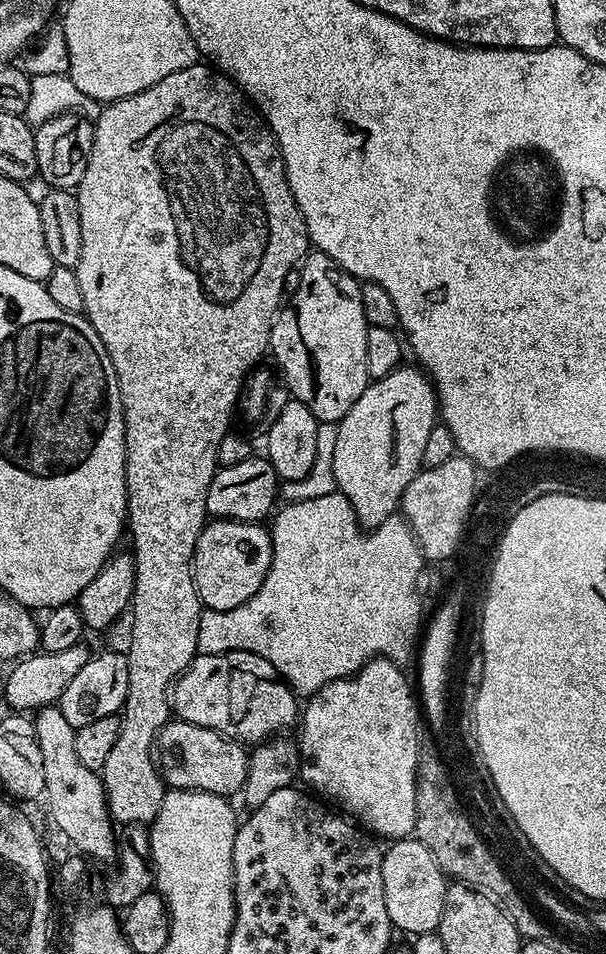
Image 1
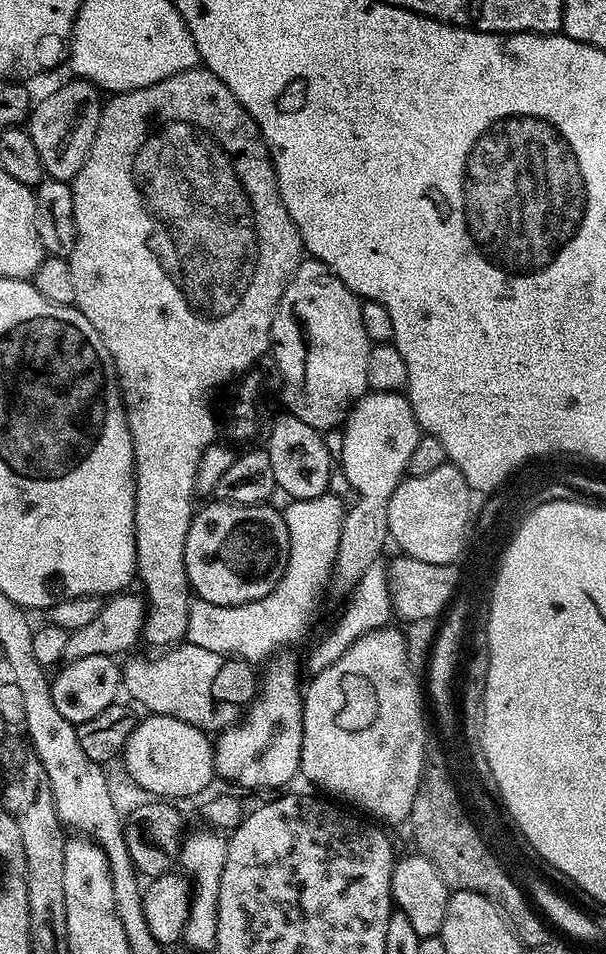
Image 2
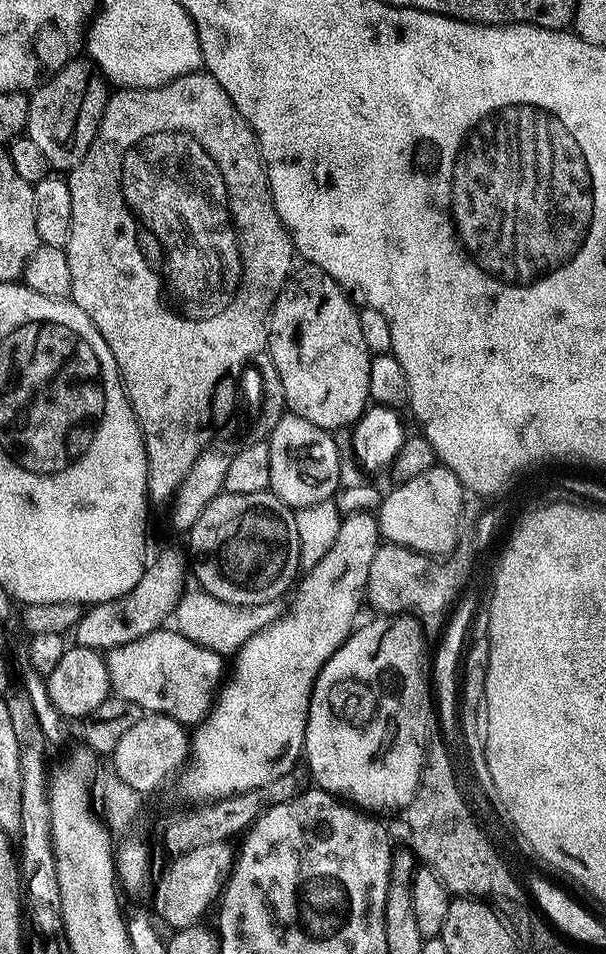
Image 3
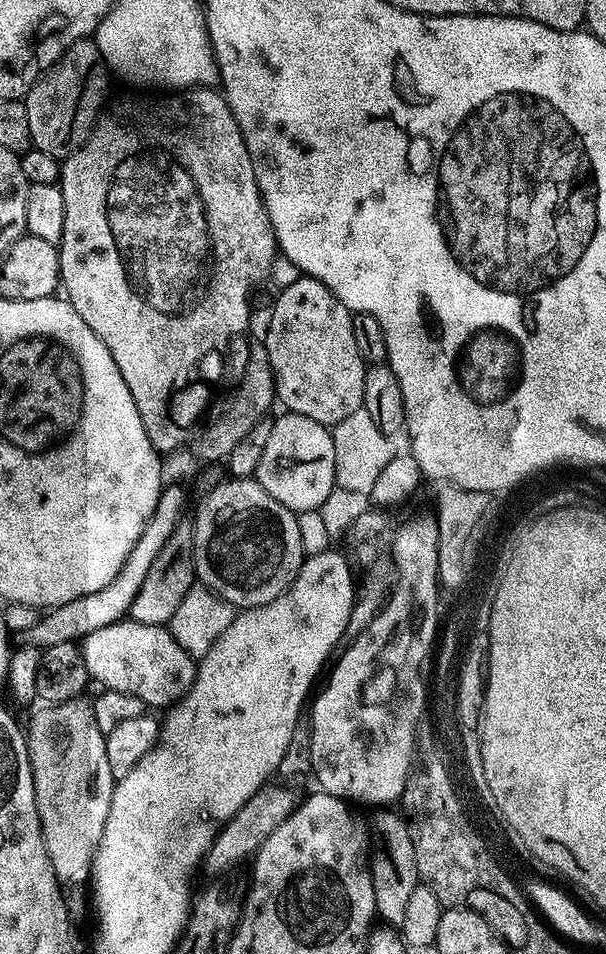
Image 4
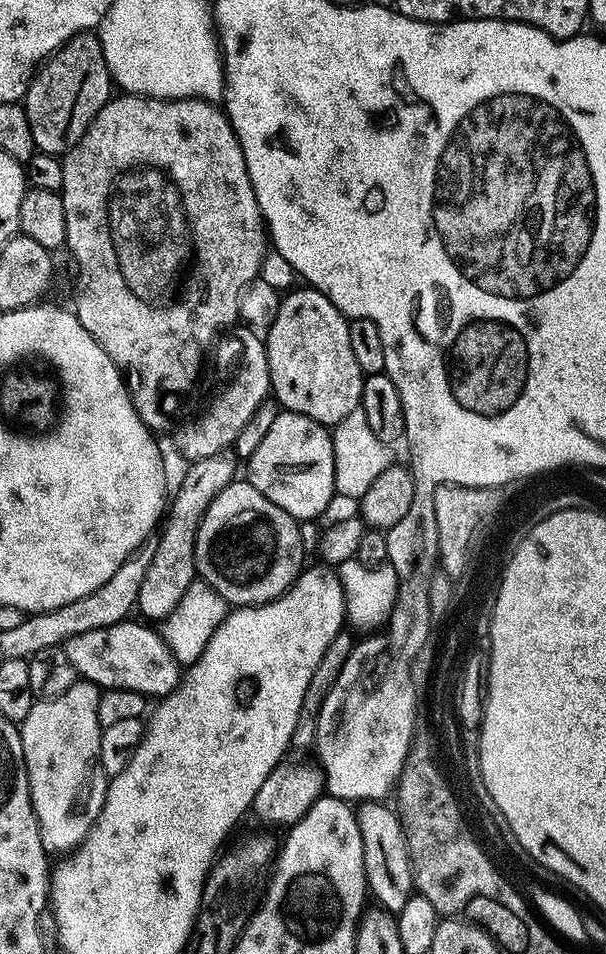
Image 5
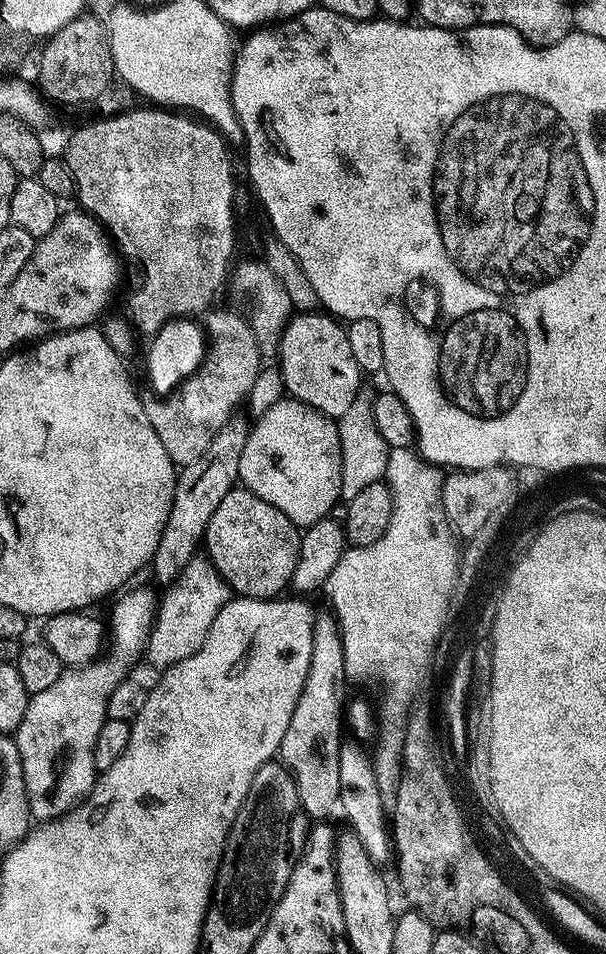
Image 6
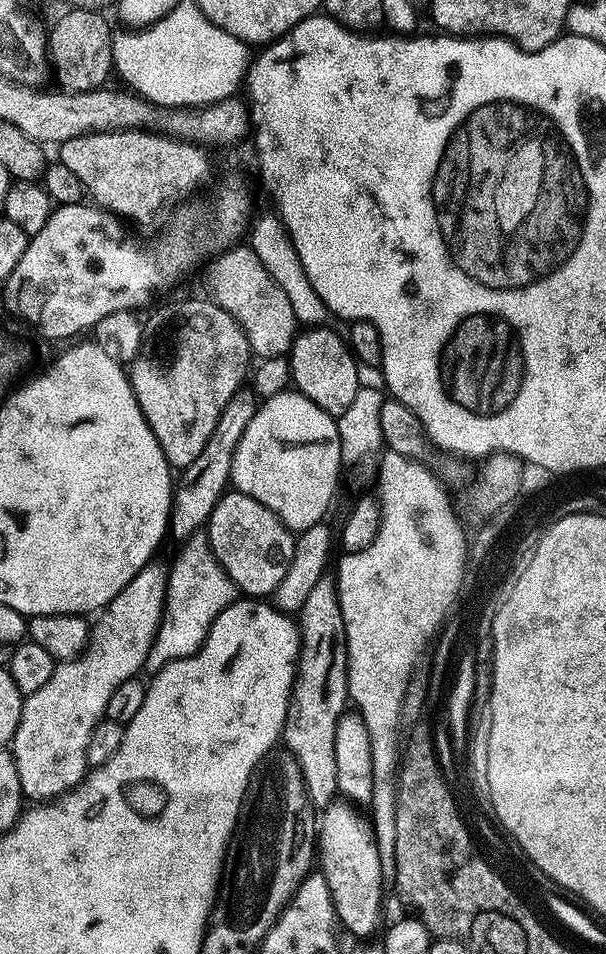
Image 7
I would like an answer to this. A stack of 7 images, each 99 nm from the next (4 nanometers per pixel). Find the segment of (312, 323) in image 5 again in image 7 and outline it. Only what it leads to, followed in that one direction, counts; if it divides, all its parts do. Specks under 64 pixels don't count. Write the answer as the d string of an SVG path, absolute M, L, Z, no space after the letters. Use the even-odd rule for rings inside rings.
M309 327L297 335L290 351L292 384L295 391L310 398L310 402L322 406L322 410L338 417L344 413L346 406L350 406L350 402L354 402L354 394L358 394L362 386L359 372L361 369L347 339L341 333L339 336L338 333L331 332L329 328Z

